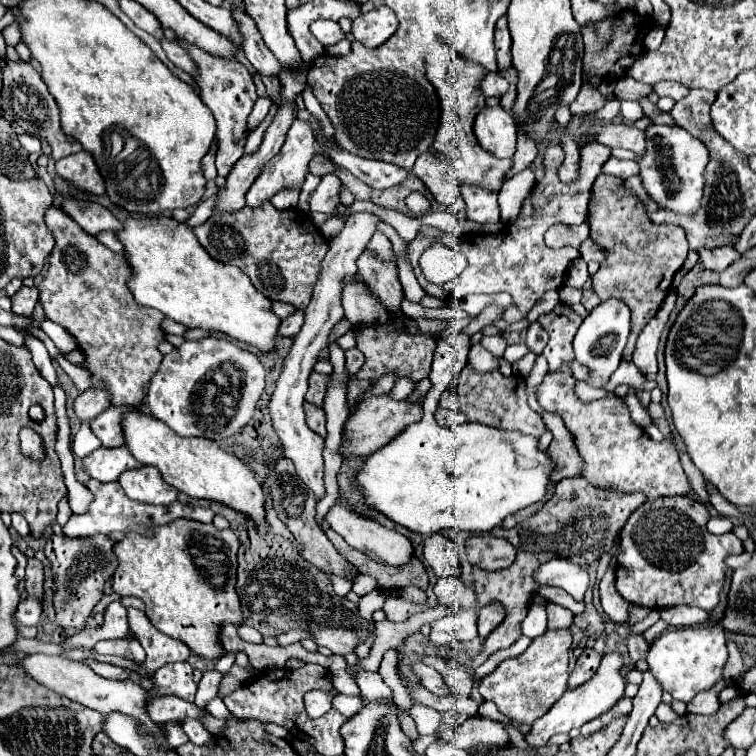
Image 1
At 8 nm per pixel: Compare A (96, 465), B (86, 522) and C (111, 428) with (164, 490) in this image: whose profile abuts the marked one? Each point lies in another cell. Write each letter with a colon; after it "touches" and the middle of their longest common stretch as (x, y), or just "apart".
A: touches (129, 469)
B: touches (141, 501)
C: apart

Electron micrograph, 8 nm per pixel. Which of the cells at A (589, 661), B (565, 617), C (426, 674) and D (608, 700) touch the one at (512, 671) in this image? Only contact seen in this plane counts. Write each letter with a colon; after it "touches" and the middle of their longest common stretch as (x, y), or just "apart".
A: touches (567, 680)
B: touches (557, 629)
C: apart
D: touches (550, 707)

